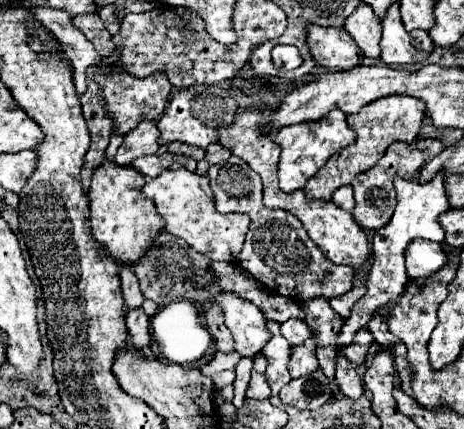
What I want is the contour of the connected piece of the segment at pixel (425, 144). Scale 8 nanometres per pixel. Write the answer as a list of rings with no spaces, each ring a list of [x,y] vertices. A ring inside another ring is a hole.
[[[418,139],[412,145],[392,143],[390,149],[386,151],[386,155],[370,171],[360,173],[352,181],[352,189],[354,189],[354,197],[356,197],[356,207],[354,207],[352,215],[354,215],[356,223],[360,227],[364,227],[364,229],[380,229],[380,227],[384,227],[392,219],[394,207],[396,207],[396,191],[394,191],[394,183],[392,183],[394,175],[404,177],[404,173],[416,173],[432,157],[436,157],[442,151],[444,151],[444,143],[438,143],[438,139]]]

